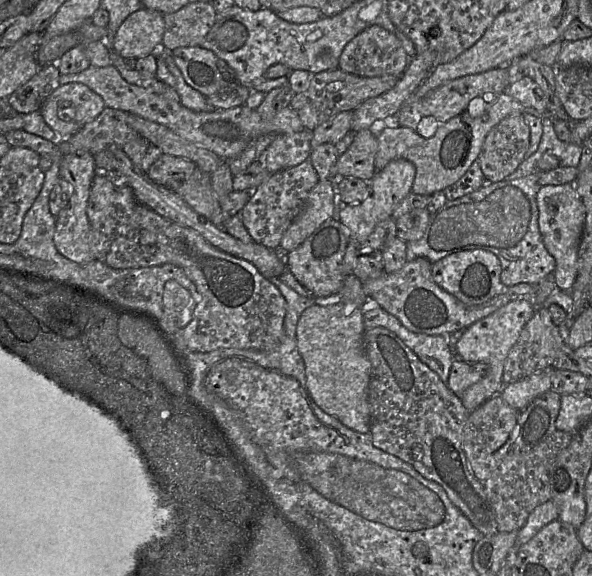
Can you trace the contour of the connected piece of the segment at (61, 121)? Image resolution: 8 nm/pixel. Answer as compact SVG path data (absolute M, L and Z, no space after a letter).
M82 83L60 85L44 102L40 113L60 139L93 121L106 107L103 99Z

